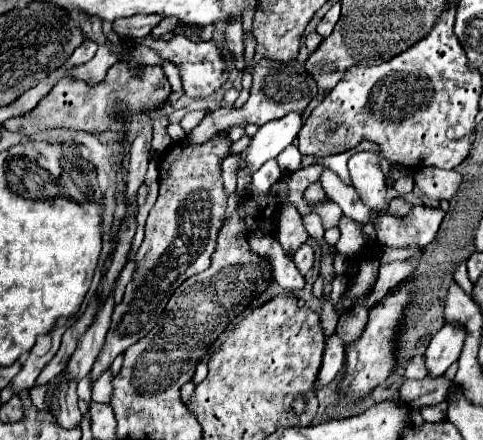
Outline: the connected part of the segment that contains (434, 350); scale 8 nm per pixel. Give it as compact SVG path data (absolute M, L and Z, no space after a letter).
M445 323L439 333L431 339L427 347L427 369L429 375L443 375L451 363L459 359L459 353L465 343L465 327L457 323Z

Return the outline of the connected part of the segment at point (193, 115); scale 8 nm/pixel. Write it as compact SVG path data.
M191 111L191 113L187 113L183 119L181 119L181 127L183 127L183 131L185 133L191 133L201 121L203 121L203 117L205 117L205 111Z

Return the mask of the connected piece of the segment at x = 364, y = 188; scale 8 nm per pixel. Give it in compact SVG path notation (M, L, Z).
M359 151L349 159L349 173L353 187L359 191L363 203L371 207L375 213L385 211L387 199L385 199L385 175L379 167L379 159L375 153Z

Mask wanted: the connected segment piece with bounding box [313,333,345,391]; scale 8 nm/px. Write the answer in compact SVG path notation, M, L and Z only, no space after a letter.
M333 333L333 335L327 337L323 361L321 361L321 369L319 369L317 379L313 383L313 391L319 391L325 385L329 385L335 379L335 375L343 369L343 361L345 361L343 341L341 341L341 337L337 333Z

